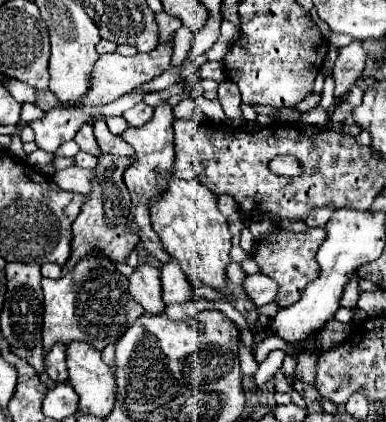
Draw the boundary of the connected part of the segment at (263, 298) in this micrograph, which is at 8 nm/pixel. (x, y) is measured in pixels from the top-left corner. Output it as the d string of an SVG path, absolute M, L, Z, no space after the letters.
M249 275L243 283L243 289L249 293L257 307L271 303L277 297L277 283L273 283L273 279L267 275Z

